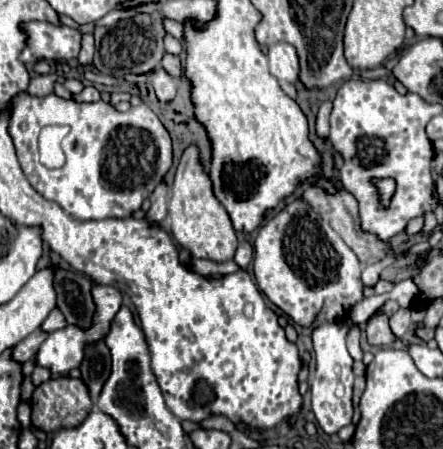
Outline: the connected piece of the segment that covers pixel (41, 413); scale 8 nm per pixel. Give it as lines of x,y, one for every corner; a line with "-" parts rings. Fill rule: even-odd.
59,376
59,378
51,378
51,380
43,382
41,386
35,388
31,402
33,402
33,406
31,406
33,408
33,414
31,414
33,426
41,428
45,432
79,426
93,408
93,402
89,398
89,392
87,392
87,386
83,384
83,380
71,378
71,376

